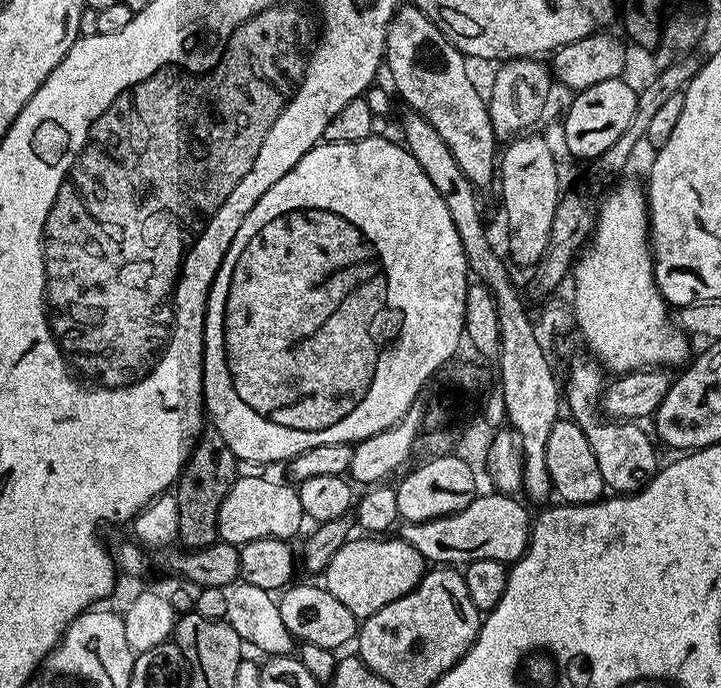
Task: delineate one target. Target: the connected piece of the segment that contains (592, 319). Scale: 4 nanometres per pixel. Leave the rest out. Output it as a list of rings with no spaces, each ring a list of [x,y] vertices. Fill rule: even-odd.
[[[620,184],[601,204],[598,204],[598,208],[590,247],[575,261],[571,270],[576,287],[575,327],[580,328],[580,336],[584,339],[585,346],[589,348],[585,349],[612,374],[634,372],[638,368],[659,368],[680,363],[683,365],[689,359],[690,340],[670,315],[669,305],[661,298],[656,285],[656,275],[652,269],[648,197],[645,189],[641,185],[639,188],[636,184]]]

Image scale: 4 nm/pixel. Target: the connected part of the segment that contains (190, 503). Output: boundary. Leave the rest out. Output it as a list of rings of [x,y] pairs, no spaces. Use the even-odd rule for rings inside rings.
[[[215,430],[201,431],[184,469],[180,471],[180,479],[174,485],[178,502],[179,543],[185,549],[205,548],[217,543],[218,510],[222,506],[222,498],[230,494],[230,486],[234,486],[236,481],[236,463],[236,453],[230,450],[222,434]]]

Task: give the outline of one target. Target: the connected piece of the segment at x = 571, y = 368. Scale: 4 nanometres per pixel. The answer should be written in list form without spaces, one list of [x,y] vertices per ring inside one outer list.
[[[583,354],[584,356],[576,356],[568,364],[568,377],[562,380],[562,396],[566,401],[566,408],[570,411],[570,419],[577,424],[582,430],[582,434],[586,434],[586,438],[590,442],[590,450],[594,450],[594,459],[598,462],[598,470],[602,470],[602,482],[605,489],[609,493],[615,495],[635,495],[656,475],[660,461],[656,456],[654,448],[655,443],[641,429],[639,423],[633,421],[615,421],[605,418],[601,411],[601,396],[604,395],[606,387],[606,372],[603,367],[591,355]]]

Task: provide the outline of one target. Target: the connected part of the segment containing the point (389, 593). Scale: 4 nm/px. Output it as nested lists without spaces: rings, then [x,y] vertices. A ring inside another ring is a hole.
[[[350,538],[330,558],[330,566],[322,573],[323,587],[328,589],[350,614],[357,618],[372,616],[382,606],[394,602],[394,598],[402,598],[402,594],[410,594],[420,584],[426,571],[426,562],[414,546],[399,538]]]

